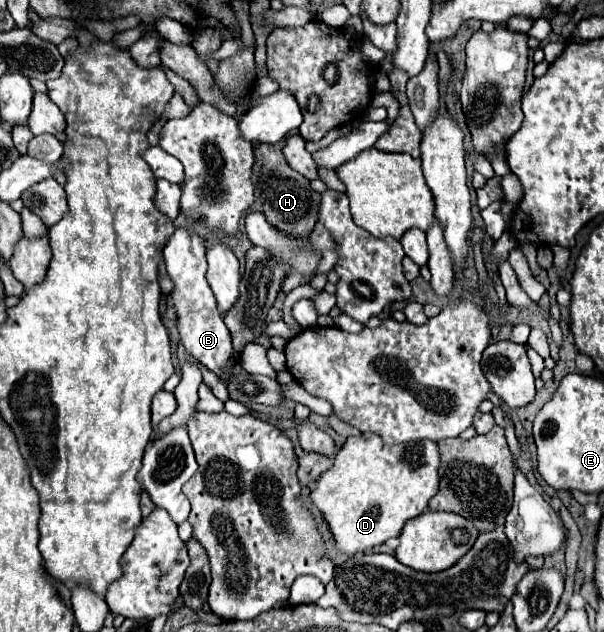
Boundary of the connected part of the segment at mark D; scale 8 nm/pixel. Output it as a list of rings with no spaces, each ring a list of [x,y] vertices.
[[[371,433],[349,437],[335,455],[333,467],[311,489],[311,501],[331,529],[335,551],[353,557],[365,549],[383,545],[391,537],[399,537],[405,521],[421,515],[429,499],[439,491],[437,467],[439,451],[433,441],[387,447],[379,437],[371,437]]]

